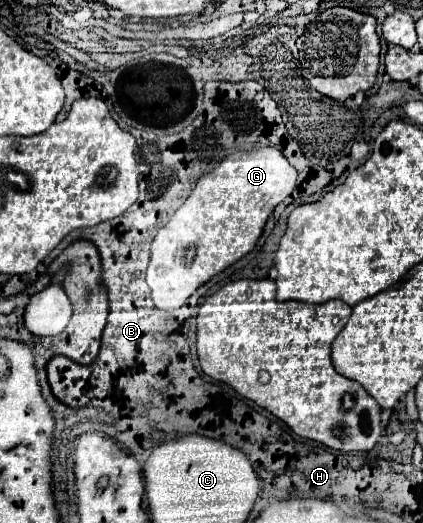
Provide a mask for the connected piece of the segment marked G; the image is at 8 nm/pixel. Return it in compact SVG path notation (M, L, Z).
M258 148L250 152L234 152L226 156L212 172L204 174L188 200L176 210L168 224L156 234L152 242L150 266L146 272L146 282L152 290L152 300L156 308L172 312L180 308L198 286L208 282L214 274L232 266L244 254L248 254L258 242L268 216L274 208L286 200L296 188L296 170L276 148Z

